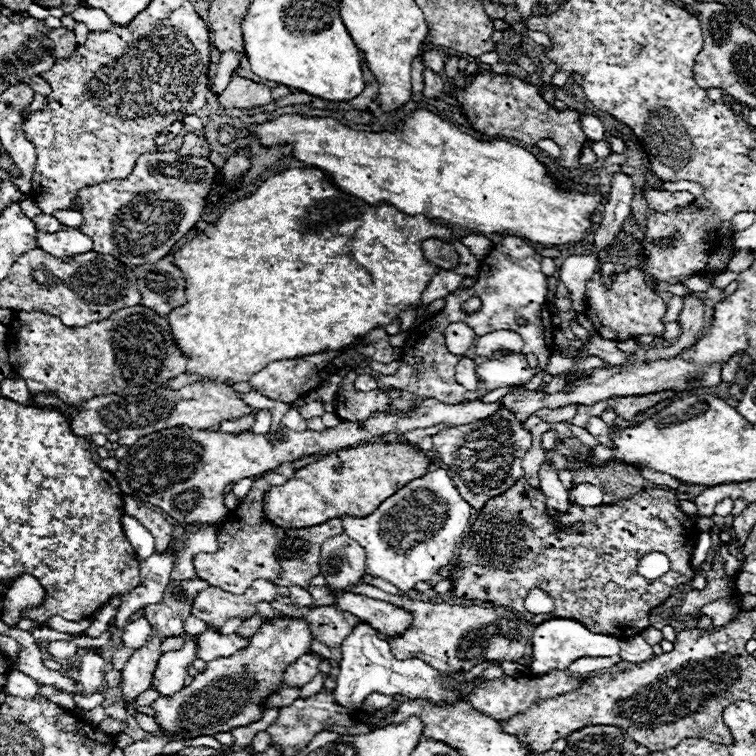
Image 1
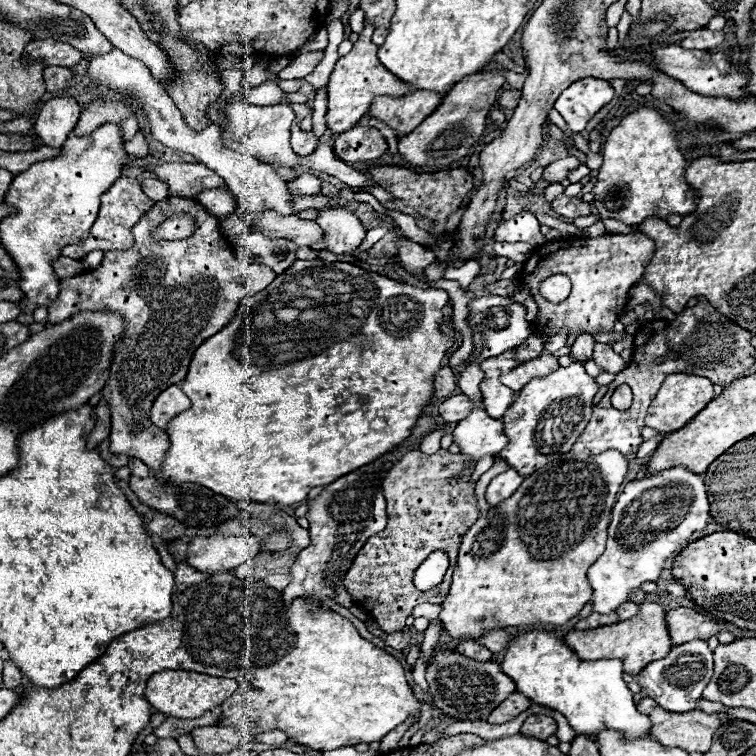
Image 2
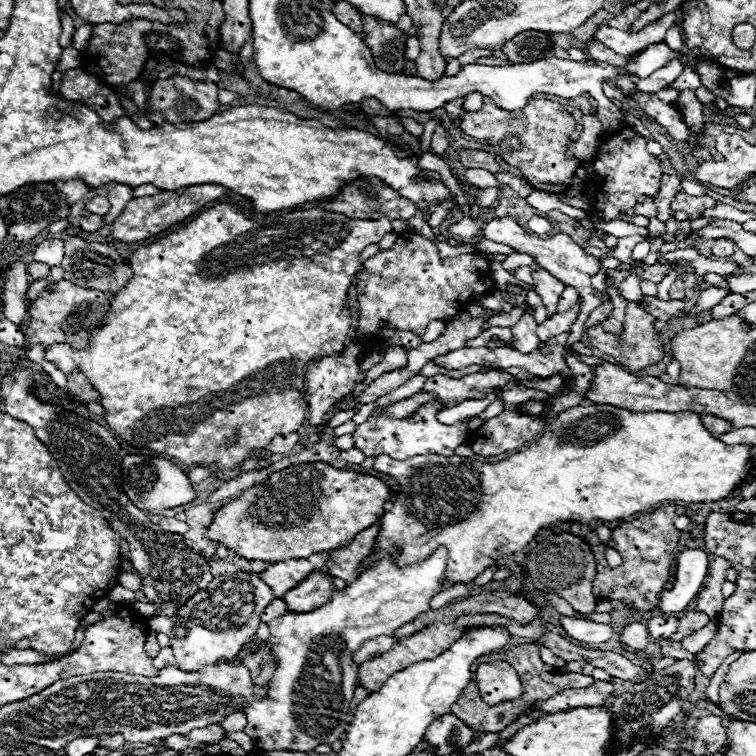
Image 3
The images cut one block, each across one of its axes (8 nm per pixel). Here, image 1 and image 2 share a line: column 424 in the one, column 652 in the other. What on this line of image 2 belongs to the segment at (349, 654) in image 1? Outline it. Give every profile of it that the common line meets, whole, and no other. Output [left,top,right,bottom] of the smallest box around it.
[636,642,712,712]

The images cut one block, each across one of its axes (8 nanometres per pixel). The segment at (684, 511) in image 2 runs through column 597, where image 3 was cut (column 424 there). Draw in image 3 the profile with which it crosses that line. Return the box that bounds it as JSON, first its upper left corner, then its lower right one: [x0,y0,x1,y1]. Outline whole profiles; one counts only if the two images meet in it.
[244,546,448,752]

